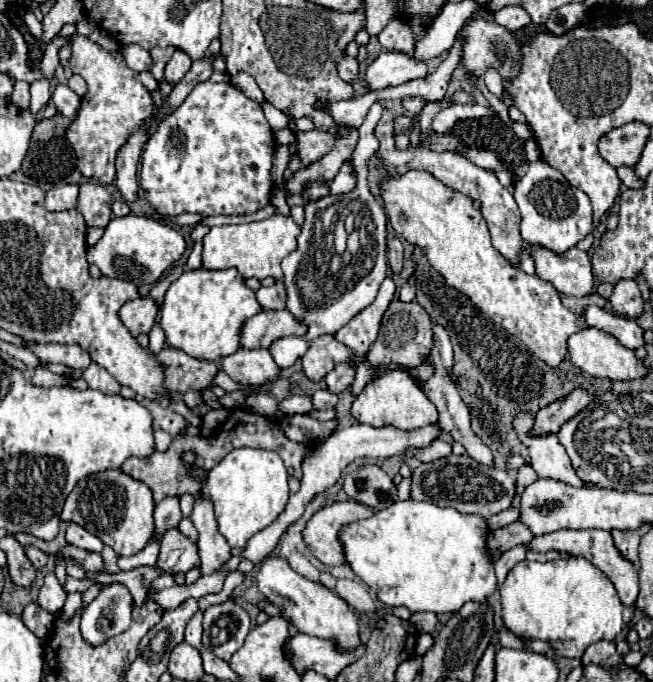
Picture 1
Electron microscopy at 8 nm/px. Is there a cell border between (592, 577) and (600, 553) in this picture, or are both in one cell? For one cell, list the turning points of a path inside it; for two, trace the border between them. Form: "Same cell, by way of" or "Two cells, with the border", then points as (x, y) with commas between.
Two cells, with the border (570, 556), (583, 556), (587, 561), (590, 561), (613, 583), (621, 603), (626, 606), (634, 606)

